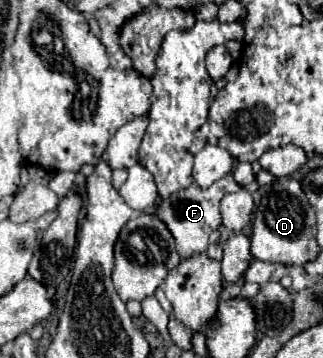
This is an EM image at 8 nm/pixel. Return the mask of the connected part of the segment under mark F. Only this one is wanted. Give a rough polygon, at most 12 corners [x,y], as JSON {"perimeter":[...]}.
{"perimeter":[[232,176],[160,198],[152,214],[188,258],[220,228],[218,202],[236,192]]}

